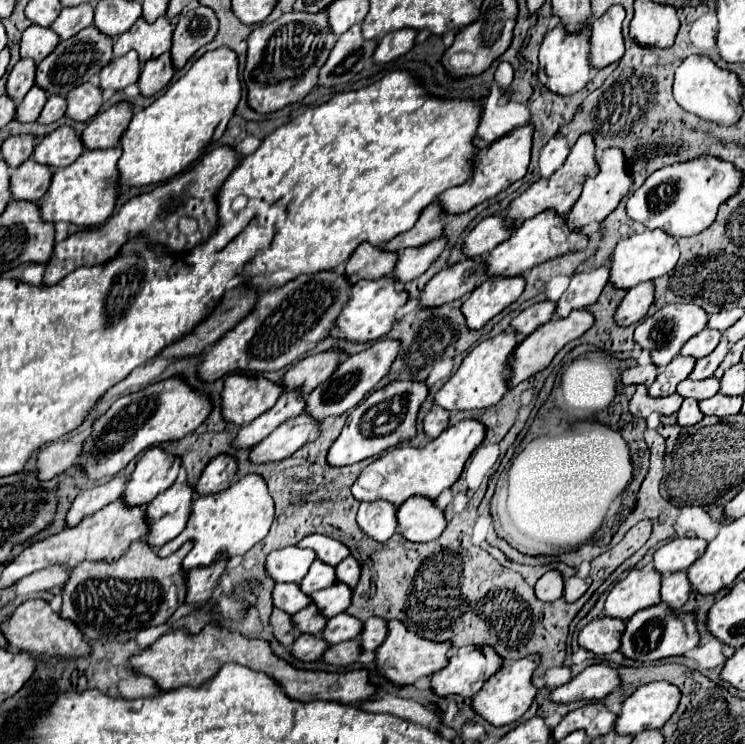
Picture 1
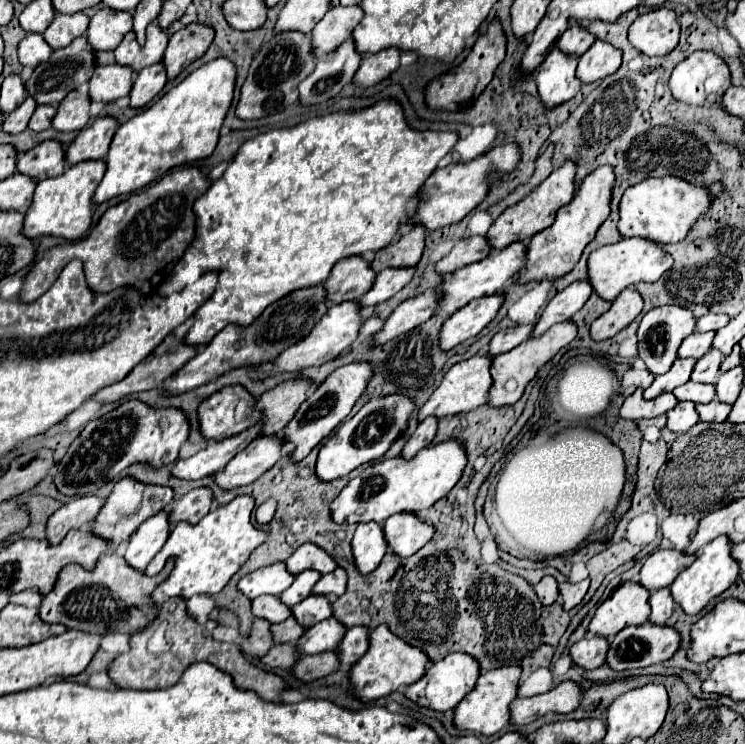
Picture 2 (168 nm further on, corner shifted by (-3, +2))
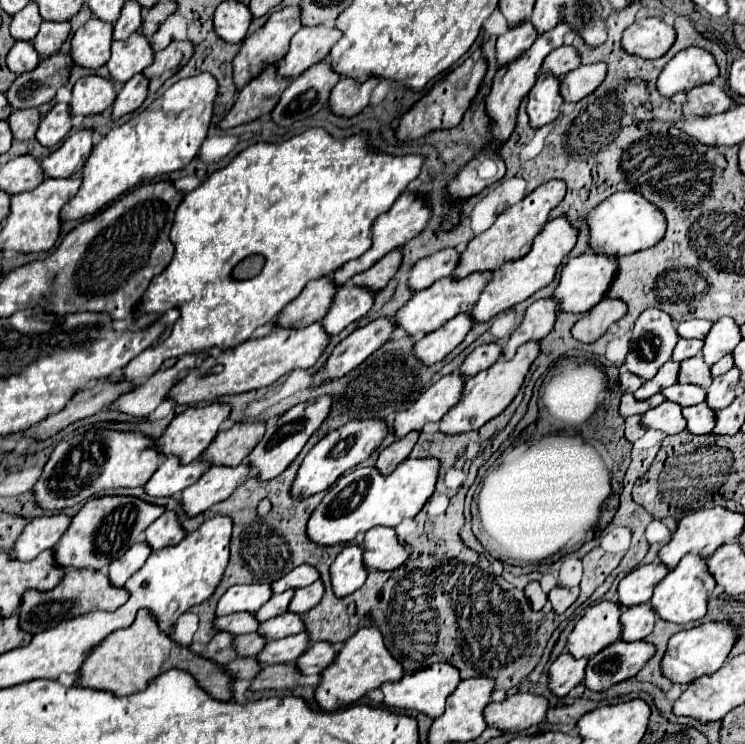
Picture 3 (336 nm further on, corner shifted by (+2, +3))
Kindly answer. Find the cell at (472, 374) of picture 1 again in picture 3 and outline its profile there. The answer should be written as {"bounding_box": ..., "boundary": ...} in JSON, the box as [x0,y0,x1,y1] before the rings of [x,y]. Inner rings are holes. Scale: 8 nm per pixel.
{"bounding_box":[395,373,465,439],"boundary":[[[459,373],[445,375],[437,383],[433,383],[409,409],[401,411],[395,417],[395,439],[403,439],[409,431],[419,431],[429,421],[439,421],[447,413],[447,409],[451,409],[459,401],[463,385],[465,379]]]}

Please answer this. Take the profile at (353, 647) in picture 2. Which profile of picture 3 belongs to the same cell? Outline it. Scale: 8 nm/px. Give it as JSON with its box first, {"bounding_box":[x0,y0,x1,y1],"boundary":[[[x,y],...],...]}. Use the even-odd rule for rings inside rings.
{"bounding_box":[295,643,337,675],"boundary":[[[313,643],[305,649],[305,653],[295,661],[295,667],[301,675],[321,673],[337,655],[337,647],[331,643]]]}

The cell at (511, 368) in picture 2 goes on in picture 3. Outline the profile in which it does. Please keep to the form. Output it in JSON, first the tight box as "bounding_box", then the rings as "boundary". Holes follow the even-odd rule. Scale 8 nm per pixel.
{"bounding_box":[439,343,539,435],"boundary":[[[525,343],[517,349],[515,357],[509,361],[497,361],[495,365],[491,365],[489,369],[477,373],[475,377],[465,381],[463,393],[461,393],[461,401],[459,405],[453,405],[443,419],[439,421],[439,431],[445,435],[457,435],[457,433],[467,433],[467,431],[475,431],[479,427],[483,427],[489,419],[497,417],[517,395],[517,391],[523,385],[523,379],[529,371],[529,365],[535,361],[539,353],[539,343]]]}

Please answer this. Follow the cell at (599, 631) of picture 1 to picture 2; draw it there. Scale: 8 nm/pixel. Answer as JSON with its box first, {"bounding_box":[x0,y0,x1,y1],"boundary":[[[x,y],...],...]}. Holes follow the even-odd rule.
{"bounding_box":[570,634,610,670],"boundary":[[[598,634],[586,636],[570,648],[570,656],[572,656],[574,664],[592,670],[606,662],[608,646],[610,646],[610,642],[606,638],[600,638]]]}

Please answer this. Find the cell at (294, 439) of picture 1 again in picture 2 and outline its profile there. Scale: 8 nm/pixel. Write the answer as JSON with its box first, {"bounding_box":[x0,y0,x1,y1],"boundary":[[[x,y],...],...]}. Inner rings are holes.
{"bounding_box":[216,434,284,490],"boundary":[[[278,434],[252,440],[240,454],[236,454],[222,472],[216,474],[216,484],[224,490],[254,482],[282,458],[284,440]]]}

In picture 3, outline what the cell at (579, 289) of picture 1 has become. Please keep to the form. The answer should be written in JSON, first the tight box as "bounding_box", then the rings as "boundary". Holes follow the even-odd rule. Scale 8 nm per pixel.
{"bounding_box":[501,297,557,359],"boundary":[[[551,297],[539,299],[533,305],[529,305],[525,309],[523,321],[511,333],[507,345],[501,353],[501,359],[511,359],[515,355],[515,351],[527,341],[541,341],[553,329],[553,323],[555,323],[555,317],[557,317],[555,309],[557,309],[557,305]]]}

